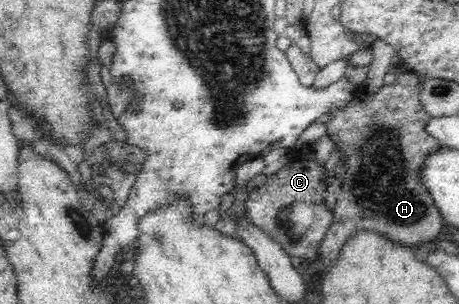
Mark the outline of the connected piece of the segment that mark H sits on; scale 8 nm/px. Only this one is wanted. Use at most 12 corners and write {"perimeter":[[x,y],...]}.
{"perimeter":[[408,70],[327,111],[344,163],[316,260],[374,231],[430,245],[422,78]]}

